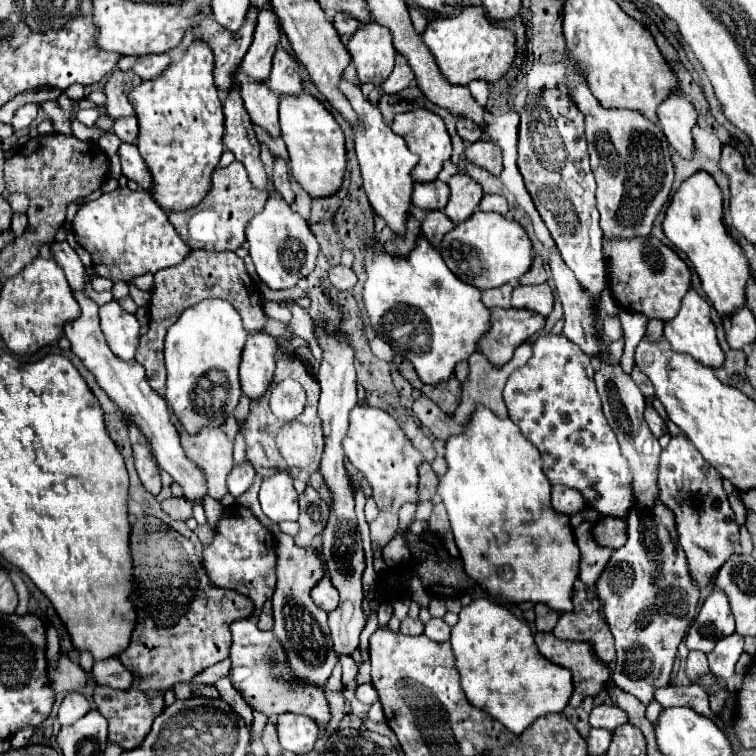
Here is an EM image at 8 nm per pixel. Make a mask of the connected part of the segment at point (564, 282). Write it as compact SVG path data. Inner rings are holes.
M550 249L550 269L564 309L564 335L576 343L586 355L596 353L596 331L592 331L592 319L588 319L588 295L580 291L580 283L560 259L558 249Z

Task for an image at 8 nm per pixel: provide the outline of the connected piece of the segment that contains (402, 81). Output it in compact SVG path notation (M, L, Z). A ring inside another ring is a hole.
M396 55L396 65L394 65L394 71L390 73L390 77L382 83L382 91L392 95L392 93L400 93L404 91L414 79L414 71L410 69L408 61L402 57L402 55Z

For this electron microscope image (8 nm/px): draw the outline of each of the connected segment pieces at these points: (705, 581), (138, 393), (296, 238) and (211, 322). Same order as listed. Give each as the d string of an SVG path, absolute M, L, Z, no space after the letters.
M680 435L670 439L670 445L660 455L658 489L660 501L674 513L678 531L676 543L684 549L688 559L690 579L698 589L704 589L714 581L718 569L738 551L740 545L738 523L726 499L726 491L722 489L720 473L704 461L700 451L686 437Z
M76 295L76 301L80 305L80 317L74 321L68 321L64 327L64 335L70 341L70 351L84 363L84 367L96 377L98 385L106 391L106 395L116 403L116 407L120 409L122 415L126 415L136 427L140 427L140 431L144 433L144 437L148 439L150 451L156 457L156 463L162 471L166 471L184 491L184 497L192 503L204 503L204 497L208 495L208 487L206 487L206 477L200 471L200 467L188 457L184 455L184 447L180 443L176 425L172 423L172 417L168 413L166 401L164 397L160 397L150 385L148 379L144 375L144 367L136 361L132 363L124 363L122 359L116 359L116 355L112 355L112 351L106 345L106 339L102 335L100 329L100 319L98 319L98 305L86 297L86 295Z
M272 189L270 199L266 201L266 207L254 215L246 228L246 239L250 243L250 257L256 265L258 277L270 287L270 289L288 289L294 287L300 279L308 277L316 267L318 257L318 241L312 235L306 219L302 219L298 213L290 209L288 203Z
M204 299L194 307L188 307L180 315L180 319L168 329L166 349L164 349L166 371L168 371L166 399L172 405L172 411L176 413L178 421L186 431L198 431L204 425L214 425L214 427L222 425L226 417L232 415L242 395L240 381L238 381L238 365L240 365L240 355L248 337L250 333L244 329L242 317L226 299Z

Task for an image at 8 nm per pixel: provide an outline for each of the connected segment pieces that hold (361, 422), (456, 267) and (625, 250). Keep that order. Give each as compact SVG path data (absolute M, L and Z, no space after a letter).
M356 405L352 409L350 415L350 429L348 435L344 439L344 451L346 457L350 459L350 463L366 477L366 481L370 483L372 491L374 491L374 501L380 507L380 511L388 511L388 513L398 513L398 509L406 503L406 501L414 501L416 503L416 487L418 487L418 465L424 461L424 457L412 447L412 443L408 443L406 437L406 445L404 445L404 433L398 427L398 423L394 421L394 417L390 417L388 413L384 413L382 409L372 409L368 405Z
M476 211L468 221L456 225L440 245L440 253L448 269L468 285L484 289L494 289L504 283L512 283L528 271L532 265L532 245L526 231L516 223L508 221L496 213Z
M654 237L624 243L608 243L604 239L604 255L608 255L612 291L616 291L616 299L620 299L620 305L626 311L638 311L648 319L660 321L670 321L676 317L680 301L690 289L690 269L676 255L676 251Z

